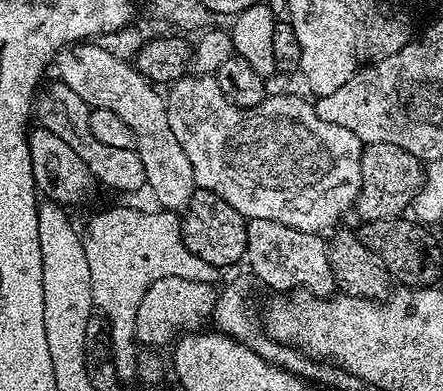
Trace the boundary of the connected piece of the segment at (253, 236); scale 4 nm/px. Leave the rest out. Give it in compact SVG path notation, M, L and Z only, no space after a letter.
M249 219L246 223L246 255L244 258L245 264L250 264L250 269L263 281L264 284L274 289L272 291L302 291L315 297L328 297L335 292L336 286L334 276L332 275L332 267L330 266L330 250L327 242L323 240L319 234L305 233L304 231L296 231L296 227L284 227L284 223L274 223L272 219Z

